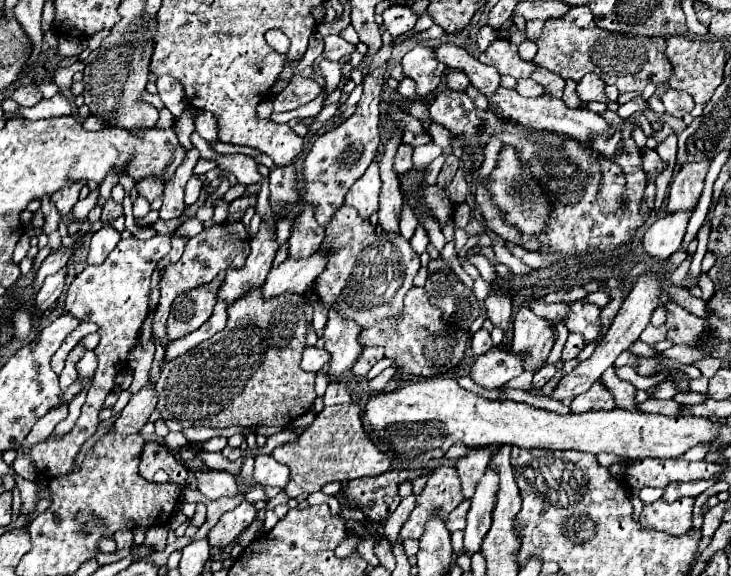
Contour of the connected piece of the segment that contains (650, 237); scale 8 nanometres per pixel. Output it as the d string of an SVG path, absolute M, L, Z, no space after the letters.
M676 212L676 214L664 214L662 218L658 218L644 234L644 242L642 242L644 250L658 260L670 258L682 244L690 216L692 214Z

